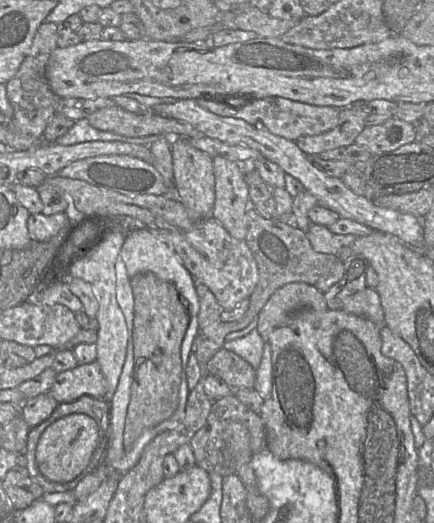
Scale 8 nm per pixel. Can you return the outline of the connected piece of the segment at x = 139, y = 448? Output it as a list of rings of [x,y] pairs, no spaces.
[[[138,225],[127,231],[115,263],[116,299],[128,329],[128,344],[122,373],[110,407],[108,447],[104,465],[112,473],[124,474],[139,461],[144,448],[160,433],[177,427],[185,418],[189,395],[187,362],[199,332],[199,298],[195,278],[177,256],[173,244],[163,234]]]

